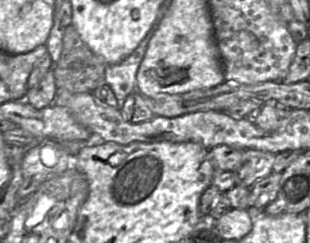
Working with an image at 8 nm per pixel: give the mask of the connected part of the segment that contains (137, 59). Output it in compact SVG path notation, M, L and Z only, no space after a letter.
M156 18L152 28L138 47L122 62L107 64L105 82L110 86L118 101L118 108L123 105L128 95L136 91L136 75L145 55L147 46L160 21Z

